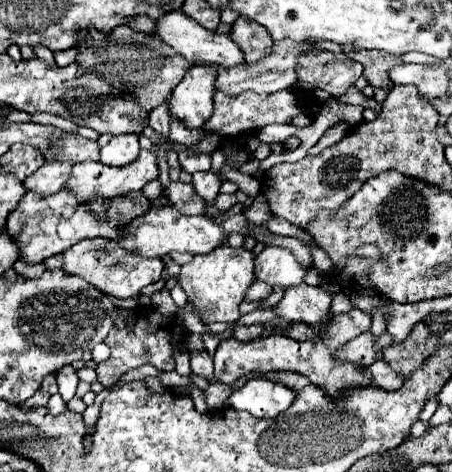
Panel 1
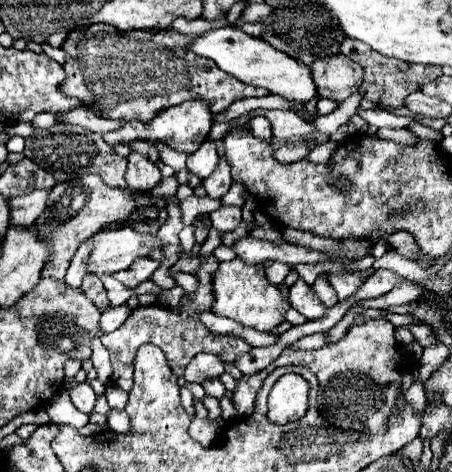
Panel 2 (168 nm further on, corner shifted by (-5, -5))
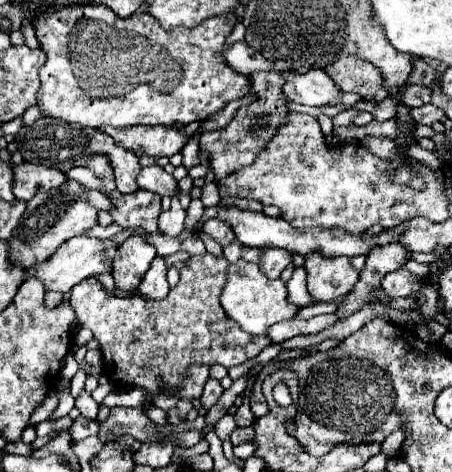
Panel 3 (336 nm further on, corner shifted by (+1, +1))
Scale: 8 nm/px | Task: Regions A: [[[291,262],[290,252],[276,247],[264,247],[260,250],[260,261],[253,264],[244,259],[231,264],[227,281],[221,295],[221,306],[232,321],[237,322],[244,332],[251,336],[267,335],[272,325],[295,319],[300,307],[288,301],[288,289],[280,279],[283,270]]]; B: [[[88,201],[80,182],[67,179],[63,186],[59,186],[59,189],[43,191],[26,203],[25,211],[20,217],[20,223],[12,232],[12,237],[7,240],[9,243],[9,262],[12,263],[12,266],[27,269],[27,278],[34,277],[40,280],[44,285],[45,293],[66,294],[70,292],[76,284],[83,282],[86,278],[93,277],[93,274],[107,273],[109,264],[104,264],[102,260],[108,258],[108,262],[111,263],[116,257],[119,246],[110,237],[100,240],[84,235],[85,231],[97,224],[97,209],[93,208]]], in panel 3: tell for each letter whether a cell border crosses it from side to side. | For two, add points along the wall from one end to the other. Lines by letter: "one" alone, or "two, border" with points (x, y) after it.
A: two, border (257, 264), (259, 270), (266, 277), (269, 279), (279, 279)
B: two, border (83, 235), (79, 234), (70, 237), (50, 257), (27, 269)

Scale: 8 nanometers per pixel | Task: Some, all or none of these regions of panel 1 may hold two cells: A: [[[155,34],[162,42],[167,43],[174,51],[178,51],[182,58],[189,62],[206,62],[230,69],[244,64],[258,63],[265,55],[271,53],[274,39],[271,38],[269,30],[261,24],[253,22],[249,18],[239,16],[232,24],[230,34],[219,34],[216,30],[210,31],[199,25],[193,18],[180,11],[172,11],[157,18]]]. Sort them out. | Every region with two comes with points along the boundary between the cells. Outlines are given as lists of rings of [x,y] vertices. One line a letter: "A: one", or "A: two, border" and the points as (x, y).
A: two, border (230, 34), (229, 37), (242, 51), (244, 61)

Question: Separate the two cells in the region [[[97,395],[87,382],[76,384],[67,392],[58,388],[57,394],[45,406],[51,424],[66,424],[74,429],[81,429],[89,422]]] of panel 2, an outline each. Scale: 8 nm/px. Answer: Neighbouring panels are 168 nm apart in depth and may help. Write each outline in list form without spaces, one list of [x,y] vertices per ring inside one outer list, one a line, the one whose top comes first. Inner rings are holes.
[[[87,382],[76,384],[69,391],[69,396],[72,404],[83,414],[91,414],[94,409],[97,395]]]
[[[58,388],[57,394],[44,407],[47,415],[50,416],[51,424],[66,424],[74,429],[81,429],[89,422],[87,414],[80,411],[72,404],[69,392],[66,389]]]

